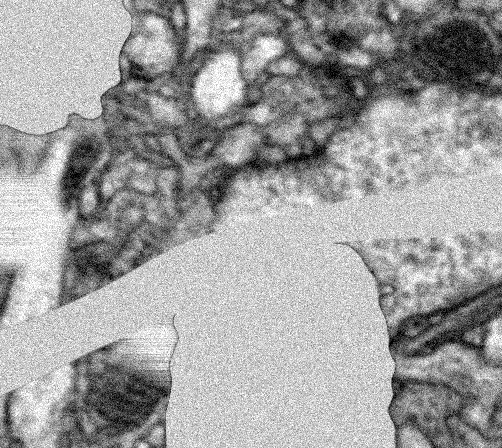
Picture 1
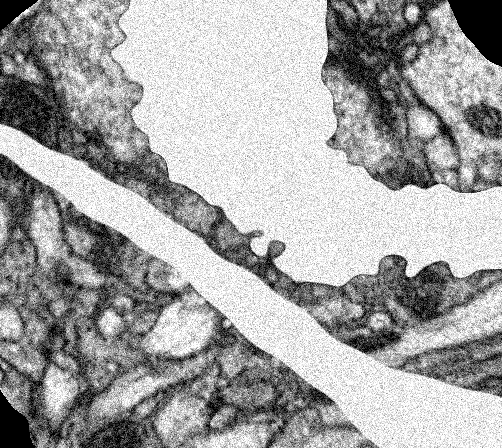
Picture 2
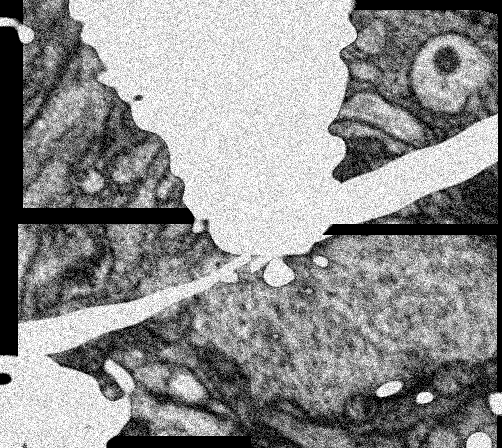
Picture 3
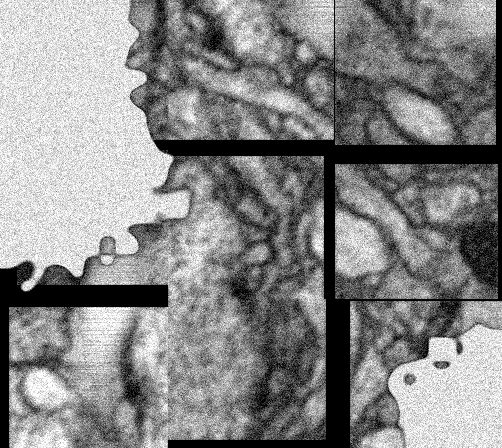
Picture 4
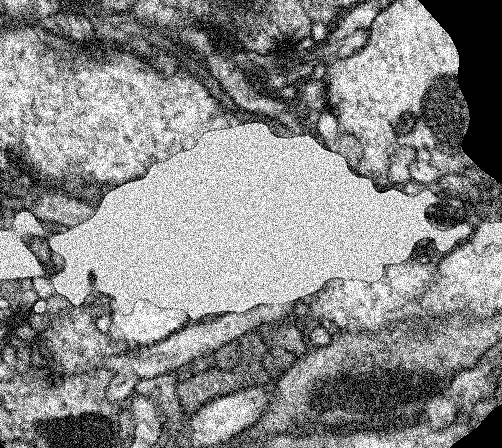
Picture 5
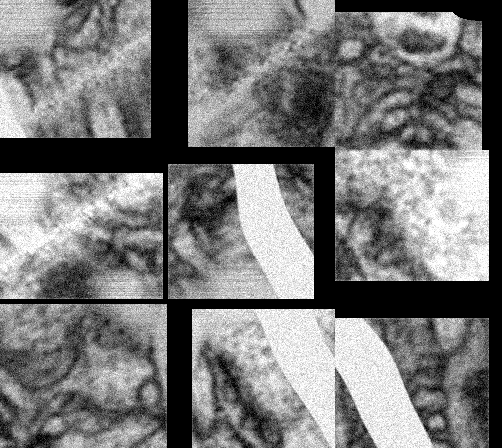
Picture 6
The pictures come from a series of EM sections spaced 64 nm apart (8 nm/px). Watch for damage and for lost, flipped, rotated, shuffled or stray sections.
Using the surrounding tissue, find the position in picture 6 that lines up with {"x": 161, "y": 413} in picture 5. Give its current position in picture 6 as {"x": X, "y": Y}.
{"x": 86, "y": 56}

